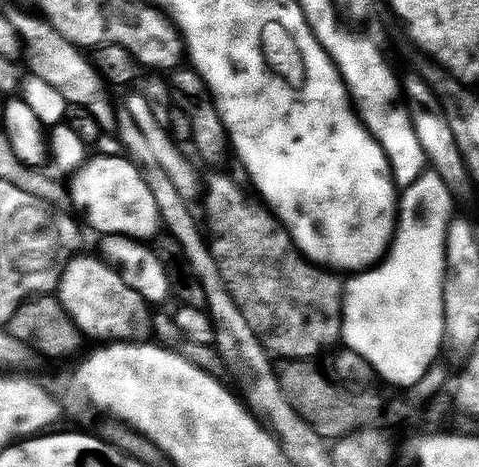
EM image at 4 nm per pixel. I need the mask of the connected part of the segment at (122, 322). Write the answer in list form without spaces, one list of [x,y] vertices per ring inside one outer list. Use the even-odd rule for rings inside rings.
[[[84,256],[69,261],[58,281],[58,300],[73,323],[87,338],[97,337],[100,343],[151,342],[153,306],[126,284],[111,265]]]

